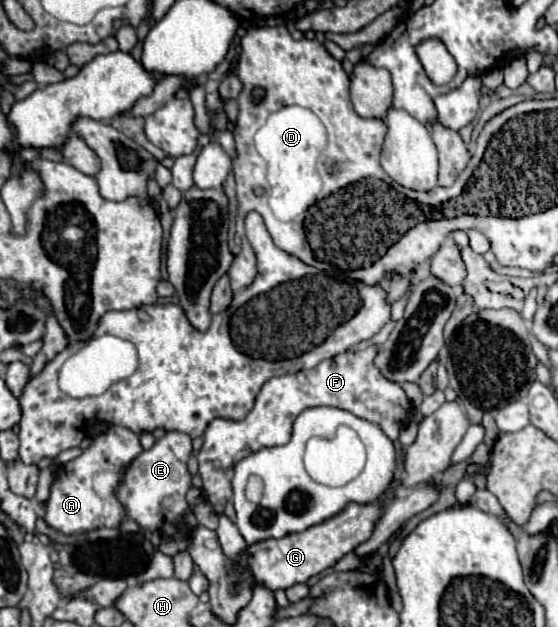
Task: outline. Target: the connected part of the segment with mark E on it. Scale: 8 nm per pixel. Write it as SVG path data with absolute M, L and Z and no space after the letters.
M166 432L150 450L144 450L134 464L124 472L122 484L118 486L118 500L124 504L128 518L136 520L142 532L158 530L164 536L170 536L178 528L178 520L182 518L186 528L196 526L196 518L188 508L184 496L190 490L190 474L186 462L192 454L192 438L182 432Z

